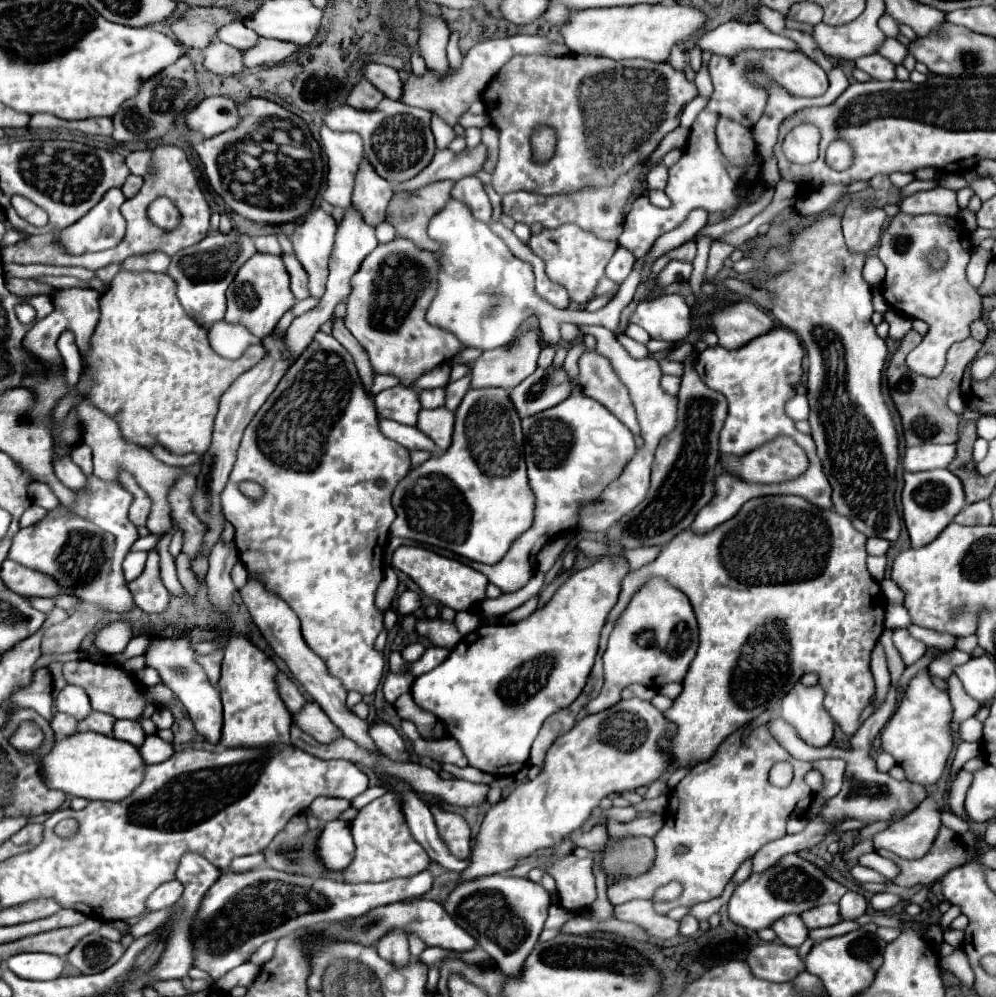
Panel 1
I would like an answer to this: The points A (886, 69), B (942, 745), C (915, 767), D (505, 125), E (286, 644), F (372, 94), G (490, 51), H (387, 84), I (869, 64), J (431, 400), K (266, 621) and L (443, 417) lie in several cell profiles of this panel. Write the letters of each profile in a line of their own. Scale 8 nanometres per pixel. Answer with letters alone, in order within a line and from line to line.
A I
B C
D
E K
F
G
H
J
L

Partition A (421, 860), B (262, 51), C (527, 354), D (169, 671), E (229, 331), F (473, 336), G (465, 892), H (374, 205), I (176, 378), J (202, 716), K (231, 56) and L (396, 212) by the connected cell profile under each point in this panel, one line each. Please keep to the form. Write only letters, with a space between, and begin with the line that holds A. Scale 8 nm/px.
A
B
C
D J
E
F
G
H
I
K
L

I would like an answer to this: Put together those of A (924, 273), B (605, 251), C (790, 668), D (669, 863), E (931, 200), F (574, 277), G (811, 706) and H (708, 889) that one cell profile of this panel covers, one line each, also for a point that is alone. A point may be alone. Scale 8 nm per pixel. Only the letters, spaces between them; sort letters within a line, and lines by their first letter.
A
B F
C
D H
E
G

